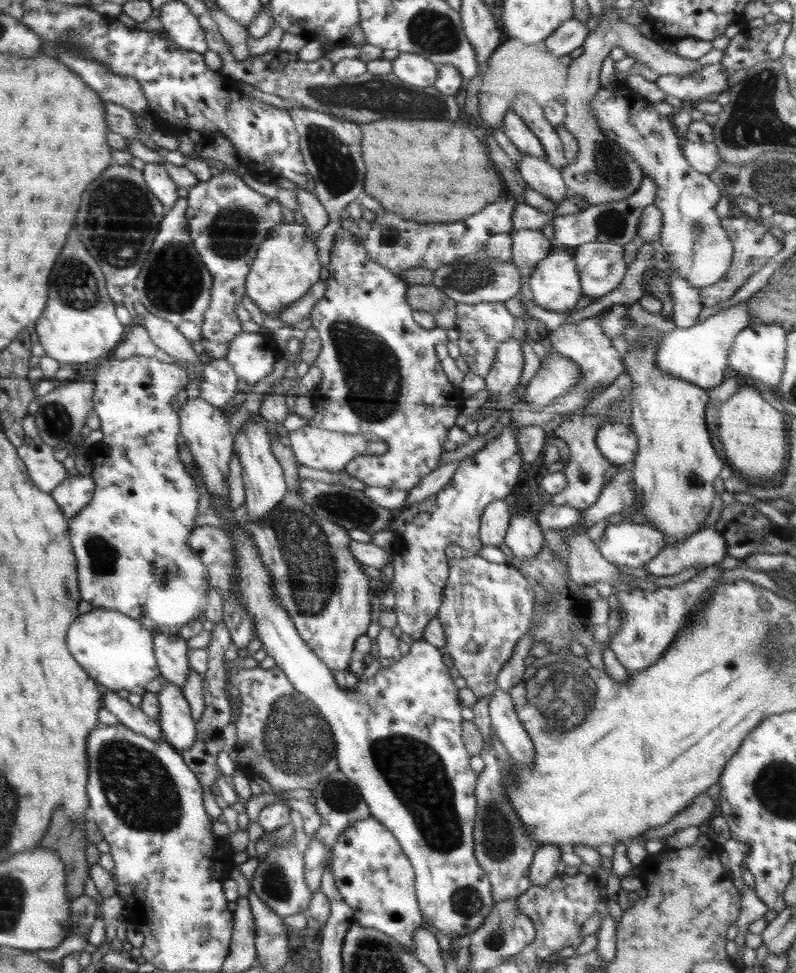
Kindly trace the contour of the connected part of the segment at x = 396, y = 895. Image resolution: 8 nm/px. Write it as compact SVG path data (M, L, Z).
M366 818L354 822L336 839L331 850L330 869L334 875L334 883L342 900L353 910L355 922L365 927L372 927L396 939L404 951L413 954L412 933L416 927L423 925L423 918L418 908L415 893L415 872L410 859L402 850L398 840L376 818Z

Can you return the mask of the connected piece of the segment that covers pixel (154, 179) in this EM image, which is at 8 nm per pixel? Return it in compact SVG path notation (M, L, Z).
M146 163L143 174L152 194L159 198L166 211L172 209L179 198L177 191L179 186L170 178L168 171L158 163Z

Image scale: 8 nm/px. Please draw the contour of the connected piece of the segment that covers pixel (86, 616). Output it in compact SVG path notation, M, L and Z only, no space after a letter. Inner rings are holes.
M93 608L80 615L80 622L68 630L67 646L72 646L76 662L80 662L96 682L116 692L123 689L130 694L142 695L148 682L158 676L154 636L150 636L150 629L120 611Z

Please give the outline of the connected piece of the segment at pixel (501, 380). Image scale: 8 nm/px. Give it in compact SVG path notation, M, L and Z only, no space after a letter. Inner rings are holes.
M510 337L497 349L494 365L485 376L486 390L496 392L496 398L519 386L524 368L523 338Z

